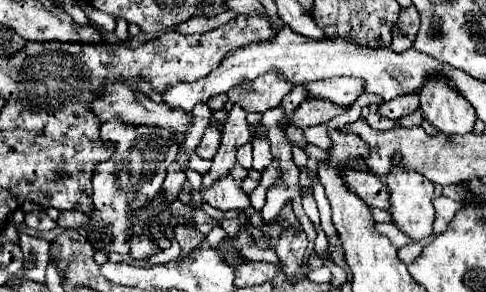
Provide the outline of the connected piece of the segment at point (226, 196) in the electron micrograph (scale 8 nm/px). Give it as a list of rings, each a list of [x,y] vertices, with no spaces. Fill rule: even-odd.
[[[235,163],[233,171],[219,179],[211,189],[205,191],[193,191],[191,199],[195,203],[209,203],[211,207],[219,211],[233,211],[233,209],[245,209],[249,207],[249,197],[241,191],[241,179],[247,175],[247,169]]]

